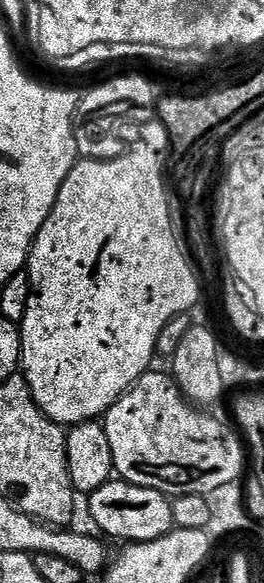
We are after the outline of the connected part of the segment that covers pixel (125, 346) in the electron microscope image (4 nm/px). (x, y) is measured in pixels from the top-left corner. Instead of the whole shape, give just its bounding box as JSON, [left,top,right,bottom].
[21,121,199,425]

